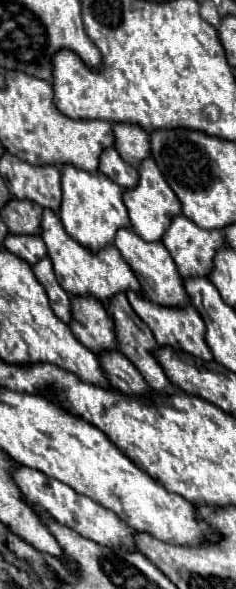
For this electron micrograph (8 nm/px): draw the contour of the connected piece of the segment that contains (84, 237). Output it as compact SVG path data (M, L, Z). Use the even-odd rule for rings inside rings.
M63 166L61 170L61 184L63 184L63 202L59 218L63 222L65 232L91 252L99 252L107 244L113 244L115 234L119 228L129 228L129 214L123 204L123 188L109 180L105 174L91 174L79 170L75 166Z

